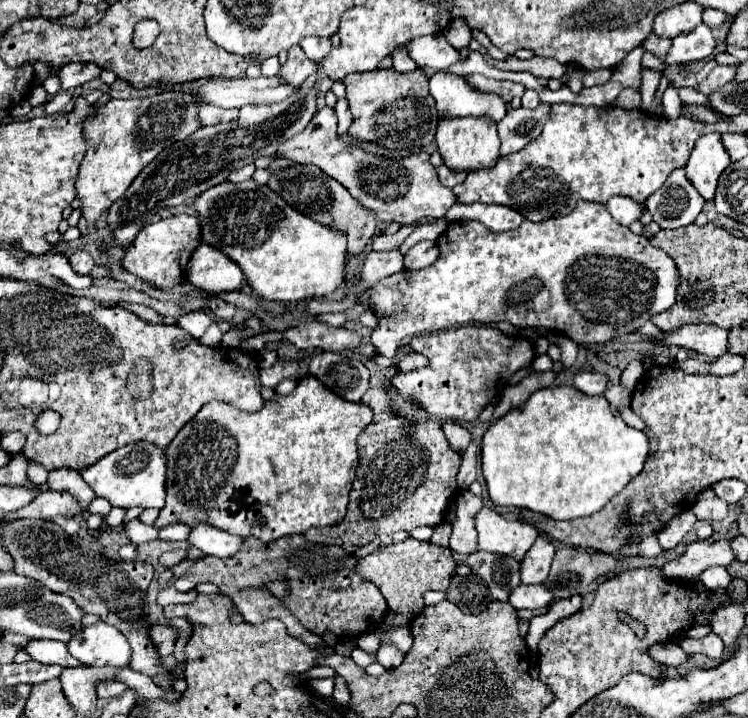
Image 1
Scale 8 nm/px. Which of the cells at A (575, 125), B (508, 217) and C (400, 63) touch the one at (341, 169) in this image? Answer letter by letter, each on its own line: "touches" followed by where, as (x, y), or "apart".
A: touches (454, 195)
B: touches (449, 209)
C: apart

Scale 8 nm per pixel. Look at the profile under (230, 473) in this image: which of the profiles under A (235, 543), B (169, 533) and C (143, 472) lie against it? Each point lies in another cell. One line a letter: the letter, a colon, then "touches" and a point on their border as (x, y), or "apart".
A: touches (218, 529)
B: touches (175, 523)
C: touches (165, 478)

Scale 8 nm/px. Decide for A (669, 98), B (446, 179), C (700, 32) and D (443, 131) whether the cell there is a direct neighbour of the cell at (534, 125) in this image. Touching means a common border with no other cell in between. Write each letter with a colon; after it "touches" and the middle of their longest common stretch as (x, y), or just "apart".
A: apart
B: apart
C: apart
D: touches (499, 140)

